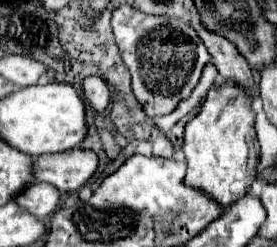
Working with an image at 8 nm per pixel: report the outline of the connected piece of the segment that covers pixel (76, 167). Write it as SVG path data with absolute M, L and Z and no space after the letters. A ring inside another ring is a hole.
M79 147L53 153L53 155L41 155L33 163L33 177L37 181L51 183L61 193L77 191L87 183L87 179L97 169L97 155L93 151L83 151Z

